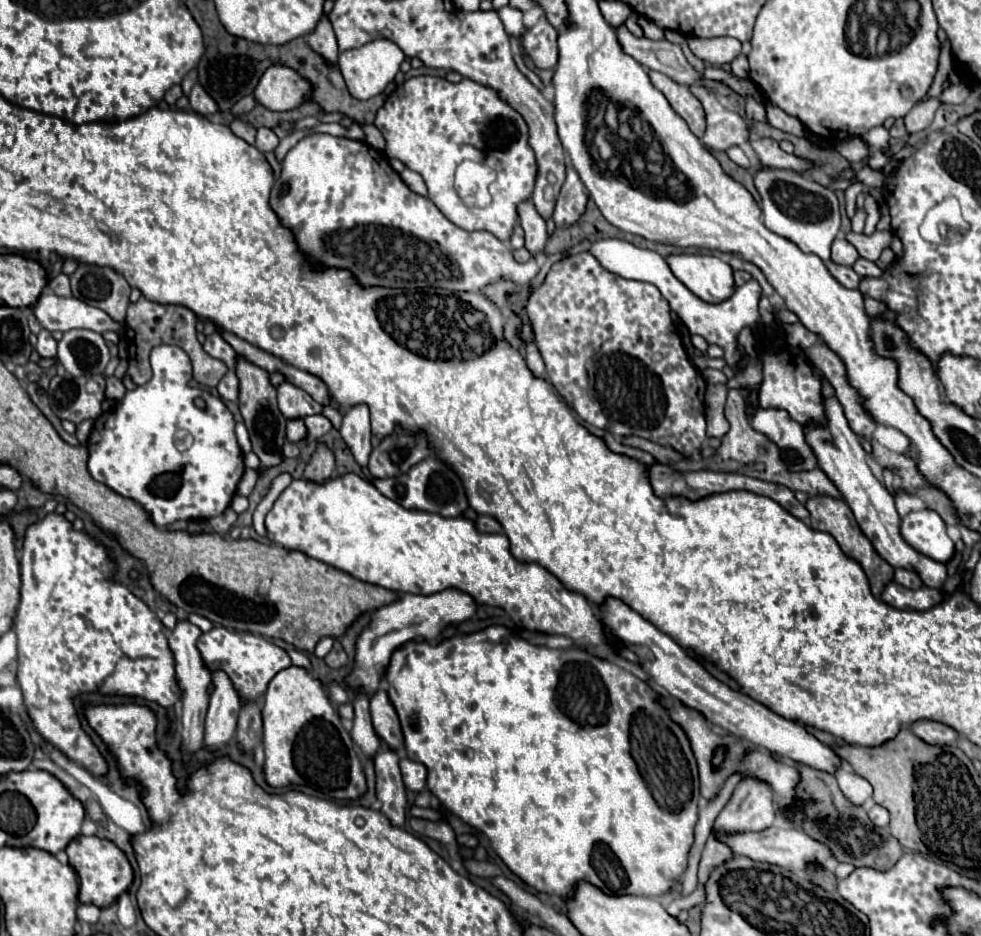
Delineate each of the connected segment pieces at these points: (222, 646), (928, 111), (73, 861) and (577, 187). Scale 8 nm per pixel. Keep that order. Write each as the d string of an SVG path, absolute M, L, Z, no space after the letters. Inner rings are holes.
M212 627L208 633L204 633L198 639L198 649L202 653L202 659L206 661L208 669L224 669L236 691L240 693L242 699L260 699L270 683L270 679L284 667L290 667L290 657L288 653L274 645L272 641L264 639L262 635L254 635L254 633L246 633L246 631L230 631L226 627Z
M928 99L928 101L918 103L918 105L904 117L908 133L918 133L918 131L924 131L926 127L930 127L930 123L934 121L934 113L936 113L938 107L940 107L940 101L938 101L938 99Z
M78 835L76 839L70 841L70 845L66 847L70 865L74 867L74 871L80 877L80 903L92 903L96 907L108 907L112 905L120 893L124 893L130 883L132 883L132 867L126 859L126 855L108 839L100 839L100 837L86 837L86 835Z
M568 161L568 167L566 167L566 181L562 185L562 191L558 195L558 201L556 201L556 207L554 207L554 215L552 219L556 221L556 225L572 225L576 223L576 219L582 215L584 207L586 207L586 193L584 193L584 187L582 187L582 181L578 179L578 173L574 171L574 167L570 167L570 161Z

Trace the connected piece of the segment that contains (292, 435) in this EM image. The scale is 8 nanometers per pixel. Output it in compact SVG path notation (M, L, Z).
M290 419L286 423L286 439L290 443L300 445L302 443L302 435L306 435L306 425L302 419Z

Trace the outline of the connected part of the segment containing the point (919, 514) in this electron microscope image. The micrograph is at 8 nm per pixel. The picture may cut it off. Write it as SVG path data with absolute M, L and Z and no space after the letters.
M932 509L910 511L904 515L900 531L906 543L934 561L948 563L954 555L954 543L946 535L946 525L942 517Z

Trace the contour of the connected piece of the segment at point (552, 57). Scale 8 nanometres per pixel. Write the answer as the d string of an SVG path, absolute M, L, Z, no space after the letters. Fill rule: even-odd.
M542 15L540 21L526 31L522 45L534 59L536 67L552 69L558 63L558 29L546 23L546 15Z

